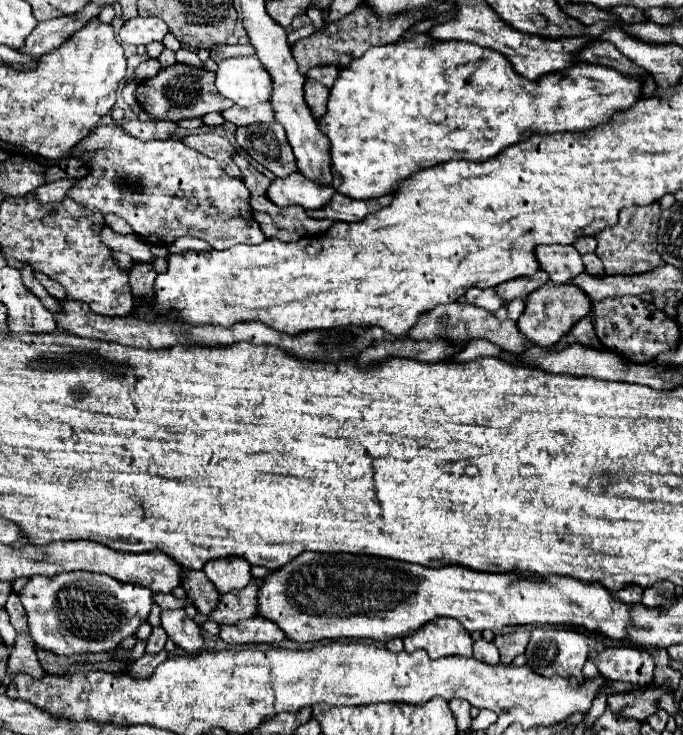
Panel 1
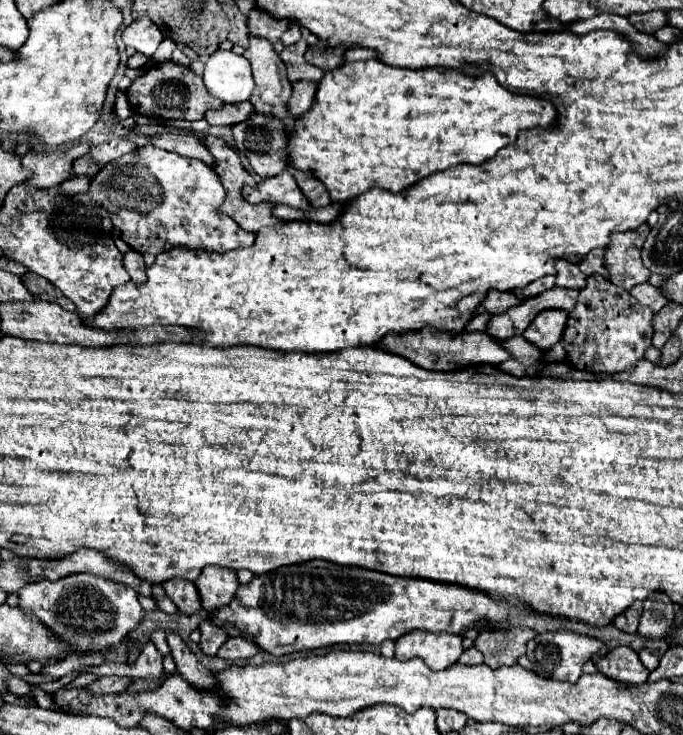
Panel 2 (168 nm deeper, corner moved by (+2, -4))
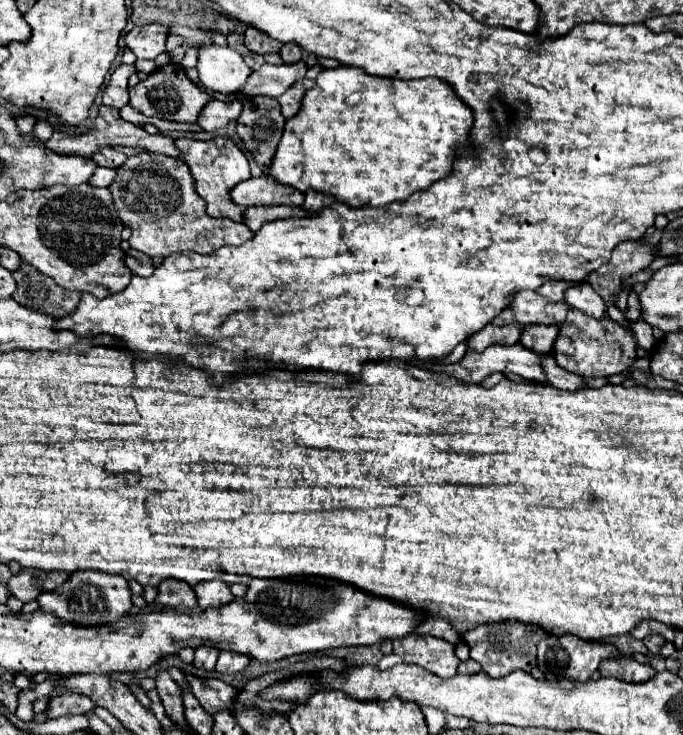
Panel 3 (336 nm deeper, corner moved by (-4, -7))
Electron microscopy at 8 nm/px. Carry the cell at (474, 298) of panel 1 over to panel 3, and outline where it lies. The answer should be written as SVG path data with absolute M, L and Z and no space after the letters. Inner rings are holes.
M519 291L511 309L521 325L559 325L571 305L565 301L549 301L537 291Z

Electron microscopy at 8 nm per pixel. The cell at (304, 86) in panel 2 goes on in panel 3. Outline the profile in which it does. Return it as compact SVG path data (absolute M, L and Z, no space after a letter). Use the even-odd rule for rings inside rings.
M299 79L299 81L295 81L295 83L277 99L279 105L281 105L281 111L283 111L283 117L285 117L285 119L291 119L291 115L295 115L295 113L299 111L301 99L303 99L303 95L305 95L307 89L309 89L309 81Z

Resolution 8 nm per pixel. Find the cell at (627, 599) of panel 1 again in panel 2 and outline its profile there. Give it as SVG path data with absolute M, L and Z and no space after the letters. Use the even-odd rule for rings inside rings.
M633 602L633 606L629 606L623 614L619 614L613 624L625 632L637 632L637 626L639 626L639 616L643 612L643 602Z

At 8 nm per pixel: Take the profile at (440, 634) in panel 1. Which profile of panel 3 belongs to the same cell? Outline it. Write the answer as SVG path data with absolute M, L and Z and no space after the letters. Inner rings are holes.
M407 635L393 641L393 653L385 655L377 669L385 671L399 663L415 663L439 677L453 677L457 673L459 659L453 653L453 643L431 635Z

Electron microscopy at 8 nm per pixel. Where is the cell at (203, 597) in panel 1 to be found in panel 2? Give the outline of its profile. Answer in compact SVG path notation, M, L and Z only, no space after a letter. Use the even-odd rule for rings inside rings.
M171 578L171 580L163 582L163 588L181 612L185 612L185 614L201 612L201 598L199 598L199 592L193 582L183 580L183 578Z

